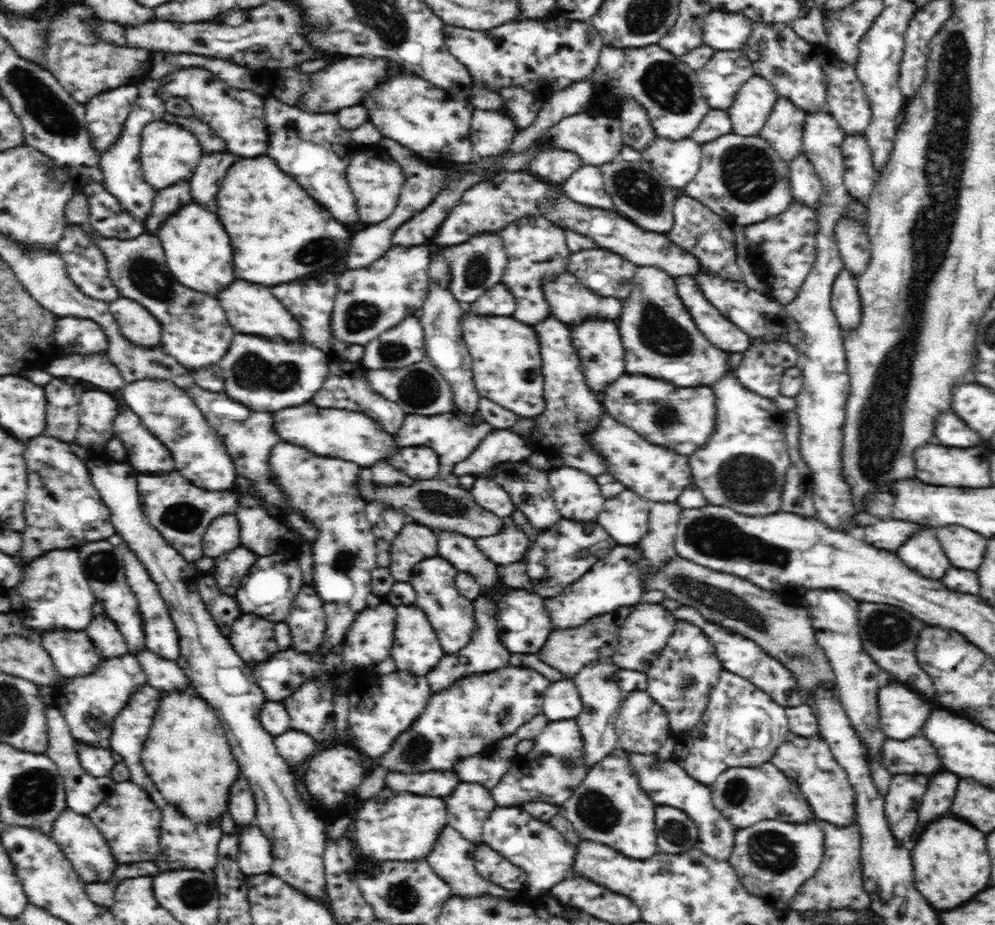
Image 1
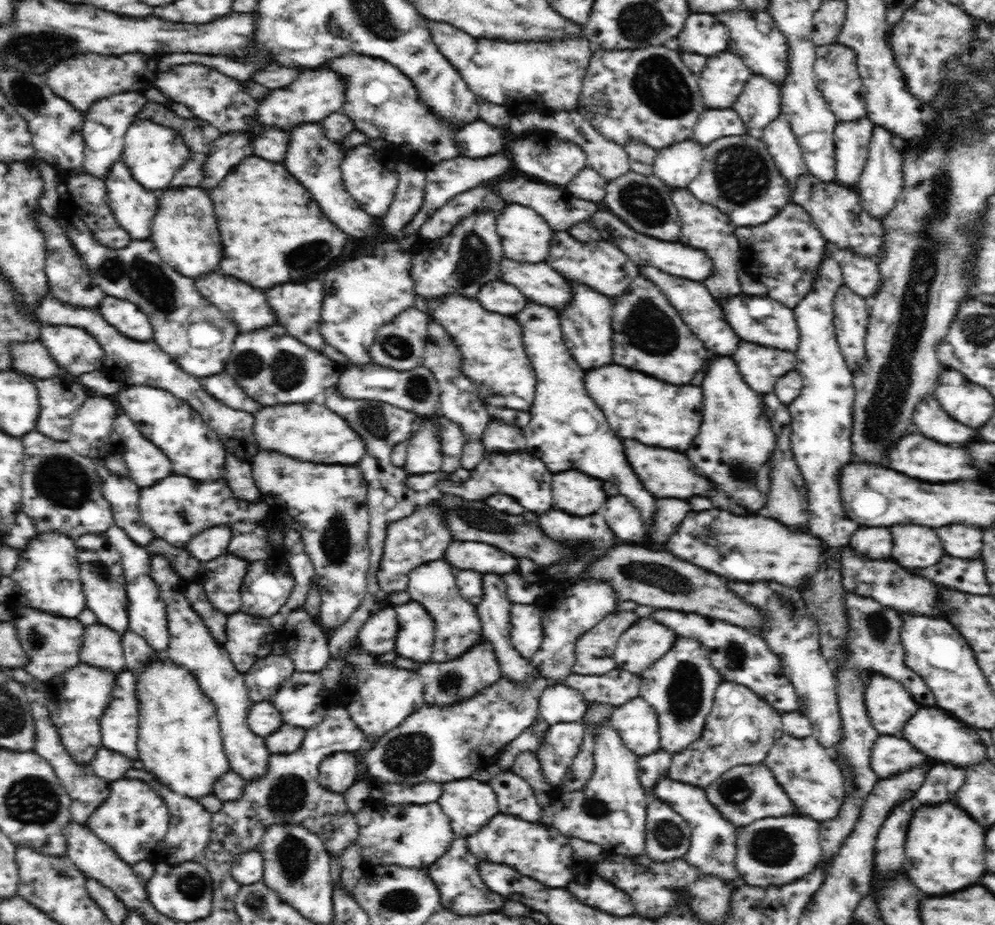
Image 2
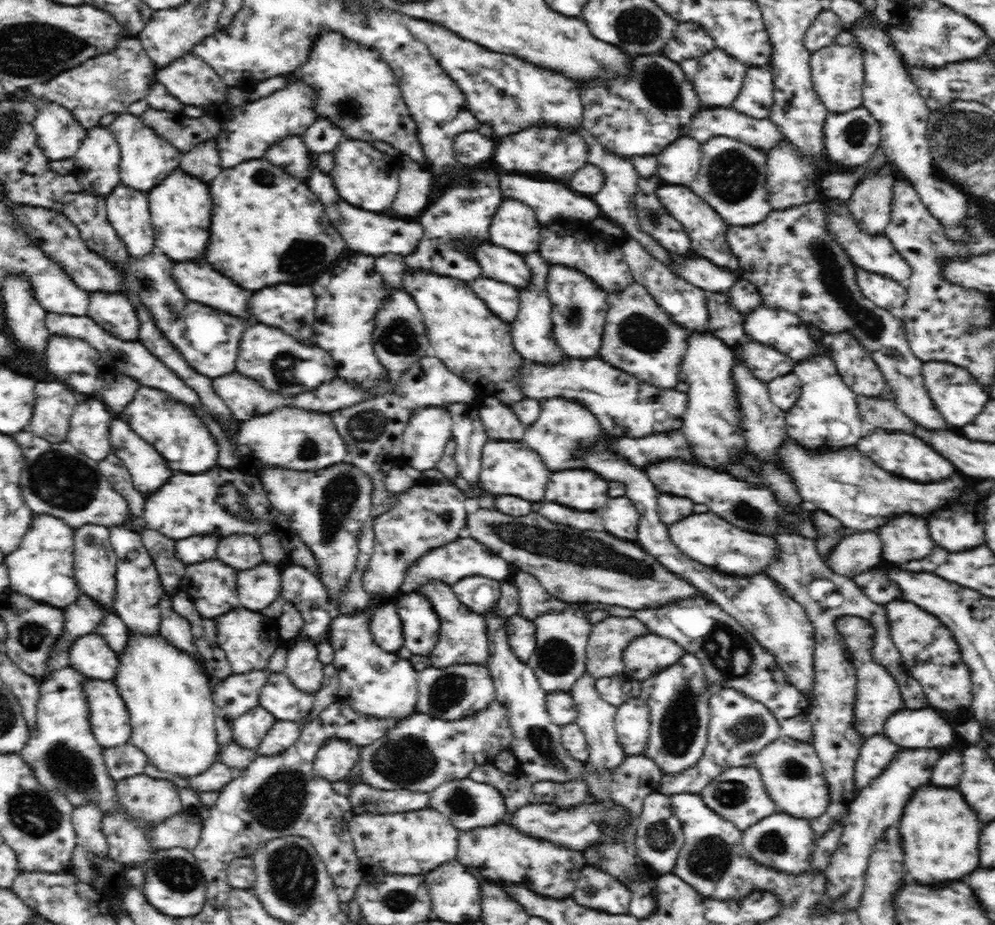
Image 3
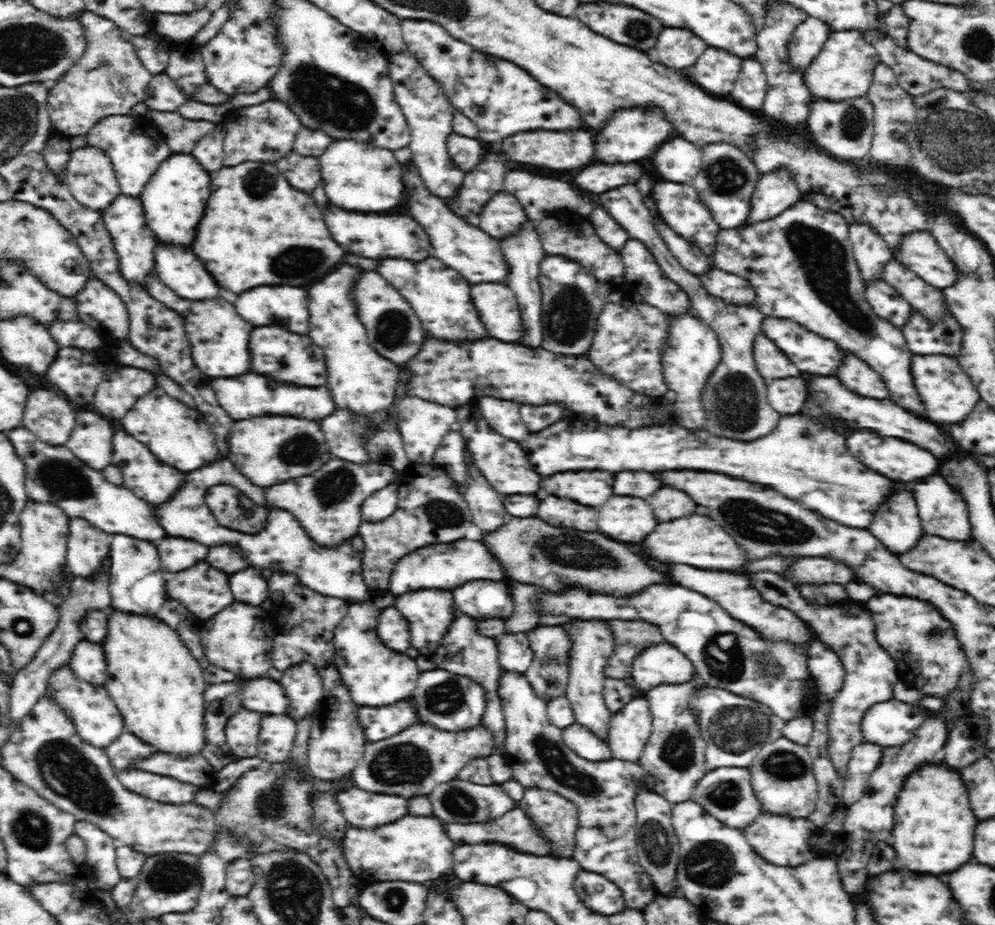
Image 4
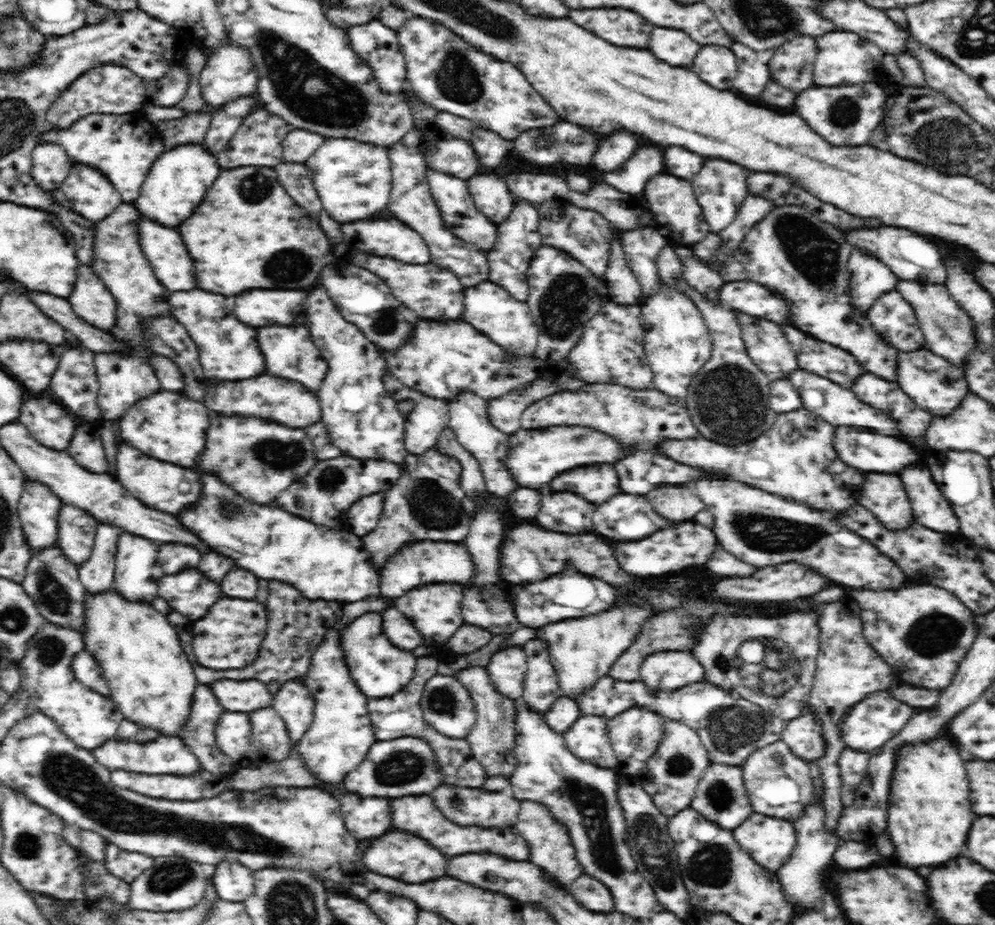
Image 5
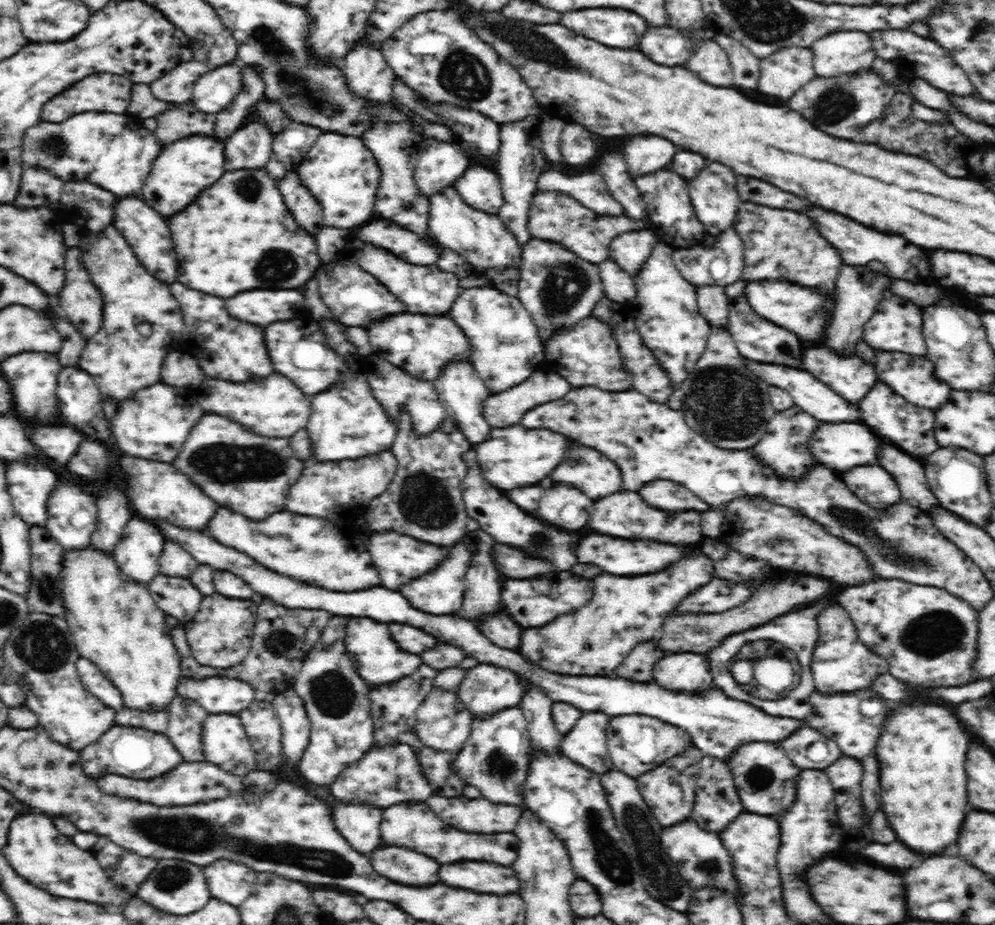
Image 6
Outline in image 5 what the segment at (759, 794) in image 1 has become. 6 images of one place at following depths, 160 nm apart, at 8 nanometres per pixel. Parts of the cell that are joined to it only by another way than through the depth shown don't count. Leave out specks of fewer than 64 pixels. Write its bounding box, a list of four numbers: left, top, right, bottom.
[691,762,753,831]

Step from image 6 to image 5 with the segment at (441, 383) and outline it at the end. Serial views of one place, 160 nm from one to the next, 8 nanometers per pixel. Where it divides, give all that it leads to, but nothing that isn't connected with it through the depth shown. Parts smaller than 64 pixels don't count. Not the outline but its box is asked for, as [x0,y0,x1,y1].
[447,390,518,498]

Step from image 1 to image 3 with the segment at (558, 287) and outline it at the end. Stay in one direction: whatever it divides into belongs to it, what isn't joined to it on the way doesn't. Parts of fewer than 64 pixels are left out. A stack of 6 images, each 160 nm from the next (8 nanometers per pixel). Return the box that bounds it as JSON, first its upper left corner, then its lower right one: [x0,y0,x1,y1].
[478,241,530,288]

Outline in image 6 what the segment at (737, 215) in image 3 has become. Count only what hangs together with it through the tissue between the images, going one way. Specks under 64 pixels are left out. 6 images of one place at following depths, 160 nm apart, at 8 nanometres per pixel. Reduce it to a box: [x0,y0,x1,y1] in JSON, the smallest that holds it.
[688,162,738,235]

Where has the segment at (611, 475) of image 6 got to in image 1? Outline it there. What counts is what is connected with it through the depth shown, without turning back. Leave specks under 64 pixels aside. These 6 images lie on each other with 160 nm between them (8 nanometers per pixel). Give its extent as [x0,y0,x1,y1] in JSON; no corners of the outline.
[548,468,604,520]

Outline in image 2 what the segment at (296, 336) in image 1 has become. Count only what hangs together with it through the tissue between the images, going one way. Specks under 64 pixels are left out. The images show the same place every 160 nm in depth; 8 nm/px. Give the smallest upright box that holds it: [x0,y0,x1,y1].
[194,274,276,332]

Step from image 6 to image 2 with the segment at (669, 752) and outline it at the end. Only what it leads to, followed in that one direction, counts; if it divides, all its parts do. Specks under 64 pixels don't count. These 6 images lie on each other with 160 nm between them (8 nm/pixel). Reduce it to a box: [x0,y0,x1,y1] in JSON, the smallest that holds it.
[610,697,659,758]

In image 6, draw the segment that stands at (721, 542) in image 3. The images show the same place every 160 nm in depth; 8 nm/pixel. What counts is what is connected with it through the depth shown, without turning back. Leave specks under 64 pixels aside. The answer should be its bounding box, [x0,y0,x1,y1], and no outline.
[578,534,690,576]

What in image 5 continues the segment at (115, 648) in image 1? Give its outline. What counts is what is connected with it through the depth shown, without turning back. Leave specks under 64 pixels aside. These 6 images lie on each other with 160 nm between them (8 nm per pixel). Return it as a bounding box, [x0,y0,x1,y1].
[72,649,110,698]

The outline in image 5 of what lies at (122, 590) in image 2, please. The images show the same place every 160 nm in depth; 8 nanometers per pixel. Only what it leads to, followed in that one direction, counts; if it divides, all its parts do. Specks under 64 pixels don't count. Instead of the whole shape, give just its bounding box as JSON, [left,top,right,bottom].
[56,504,98,565]

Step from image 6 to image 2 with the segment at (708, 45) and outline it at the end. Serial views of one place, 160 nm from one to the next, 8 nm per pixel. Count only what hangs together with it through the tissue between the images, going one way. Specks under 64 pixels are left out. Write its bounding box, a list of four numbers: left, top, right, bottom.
[697,50,753,109]

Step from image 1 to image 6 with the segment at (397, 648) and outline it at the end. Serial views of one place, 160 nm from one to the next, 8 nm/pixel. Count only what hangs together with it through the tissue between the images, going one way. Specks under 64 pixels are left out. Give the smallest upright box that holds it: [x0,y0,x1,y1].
[400,544,470,615]

